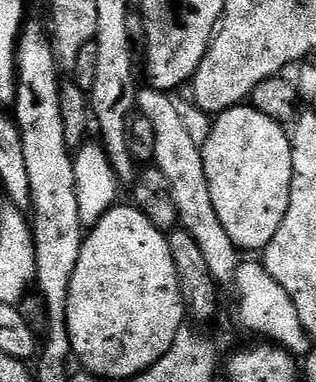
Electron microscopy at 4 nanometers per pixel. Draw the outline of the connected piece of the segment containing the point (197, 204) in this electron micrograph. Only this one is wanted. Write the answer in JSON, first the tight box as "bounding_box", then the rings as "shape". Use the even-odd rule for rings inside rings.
{"bounding_box":[137,88,240,284],"shape":[[[142,88],[138,91],[137,109],[141,117],[149,120],[152,132],[156,132],[156,156],[154,162],[160,173],[166,177],[165,185],[178,209],[178,221],[181,229],[186,230],[196,240],[204,260],[208,263],[208,272],[215,282],[225,284],[235,281],[240,265],[240,251],[228,240],[216,208],[212,208],[212,192],[208,192],[208,180],[204,176],[204,160],[199,139],[190,135],[186,122],[180,111],[174,107],[169,93],[153,88]]]}

